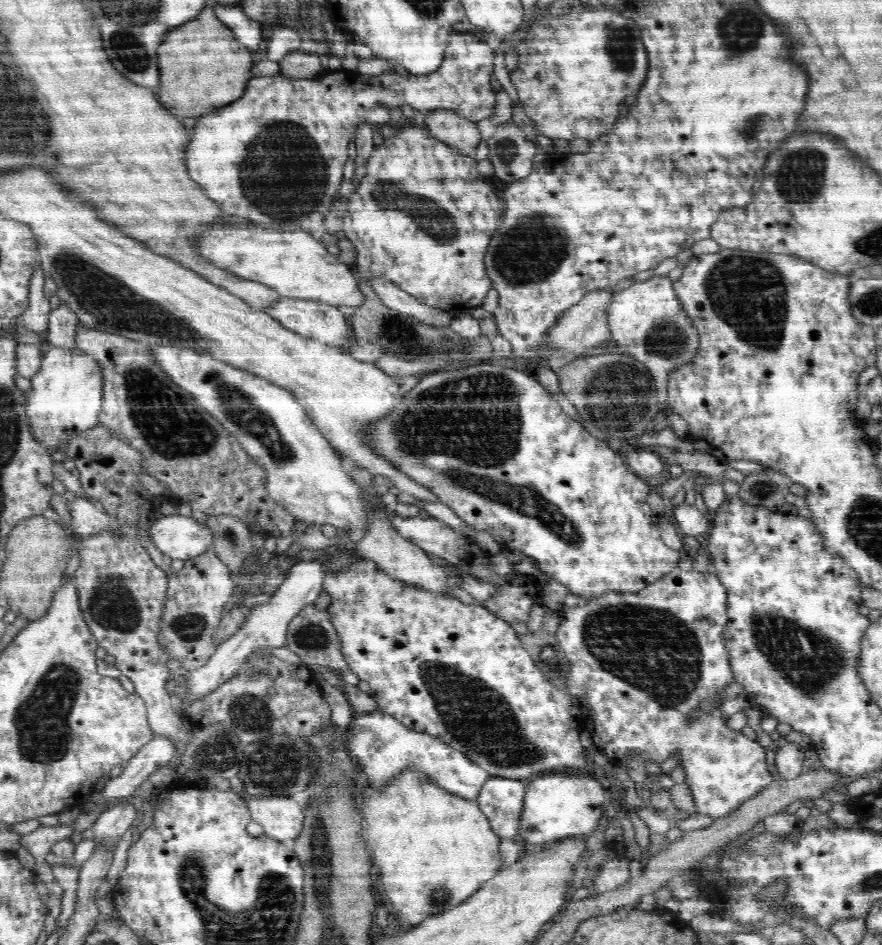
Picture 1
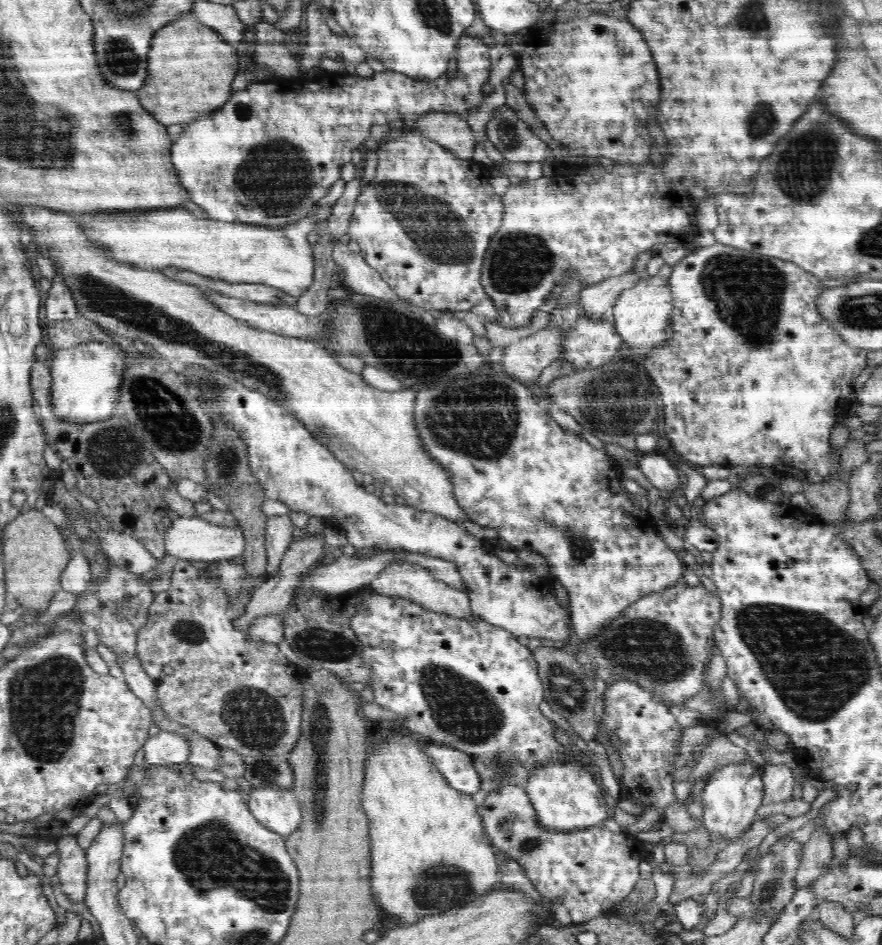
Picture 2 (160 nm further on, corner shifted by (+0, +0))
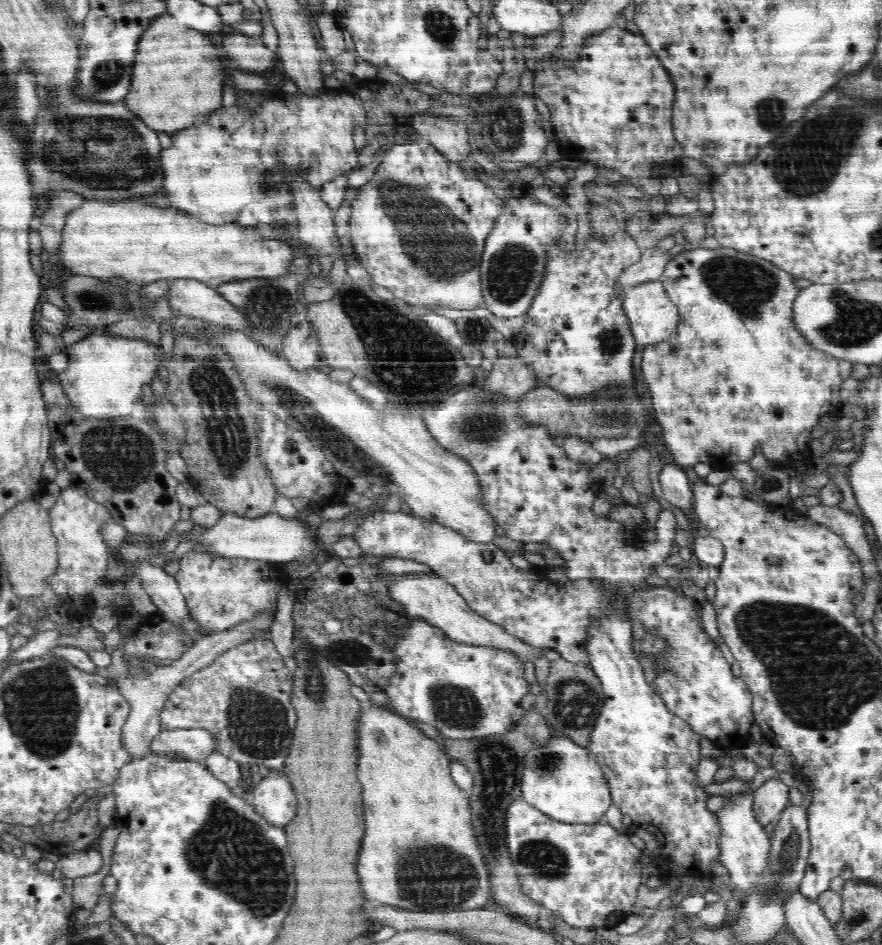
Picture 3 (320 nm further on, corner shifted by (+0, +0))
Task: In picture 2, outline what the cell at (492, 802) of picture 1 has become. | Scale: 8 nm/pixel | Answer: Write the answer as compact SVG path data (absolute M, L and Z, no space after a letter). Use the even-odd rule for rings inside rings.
M504 786L490 792L482 808L480 817L494 848L505 852L514 862L520 864L536 892L551 907L554 900L562 900L562 906L571 914L572 924L582 924L596 916L617 914L616 906L634 890L634 884L640 878L638 864L642 860L646 861L650 854L644 847L645 842L635 835L627 832L615 834L604 826L570 832L548 831L538 823L536 811L522 786Z

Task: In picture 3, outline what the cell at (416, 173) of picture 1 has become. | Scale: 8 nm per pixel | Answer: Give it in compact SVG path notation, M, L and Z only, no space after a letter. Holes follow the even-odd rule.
M424 138L393 140L381 151L382 162L351 202L346 234L354 247L352 255L366 269L372 282L384 286L396 299L412 307L432 310L437 306L458 310L483 308L481 258L485 240L495 220L503 213L502 198L490 186L464 175L458 163L449 161Z

